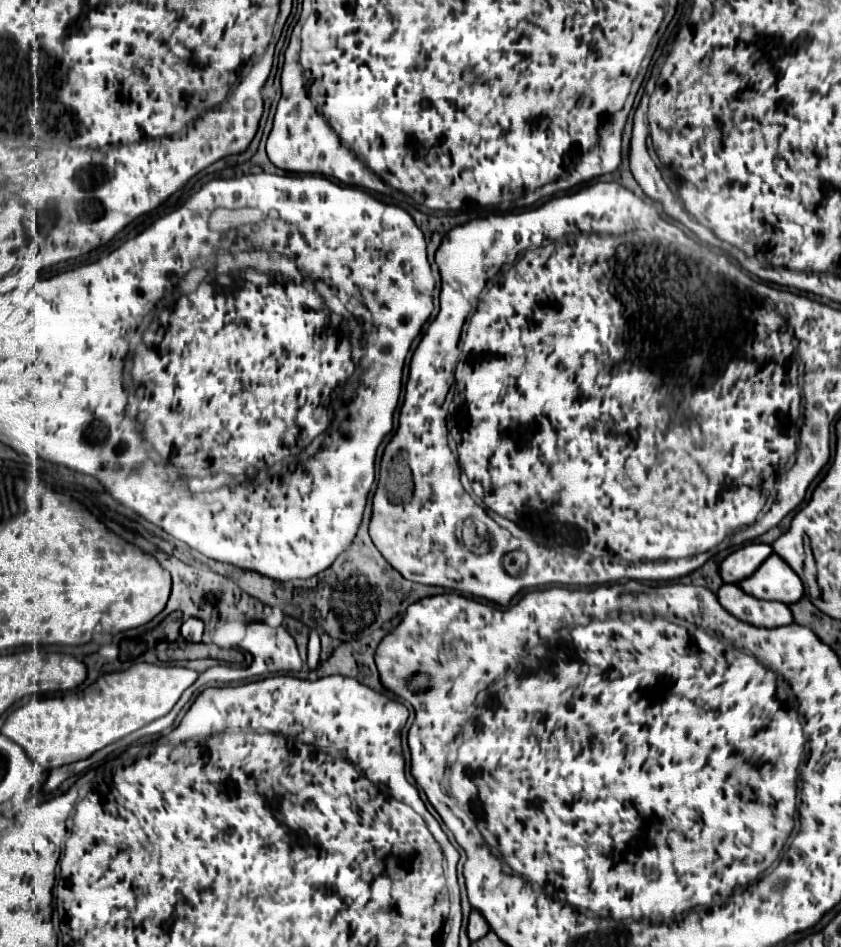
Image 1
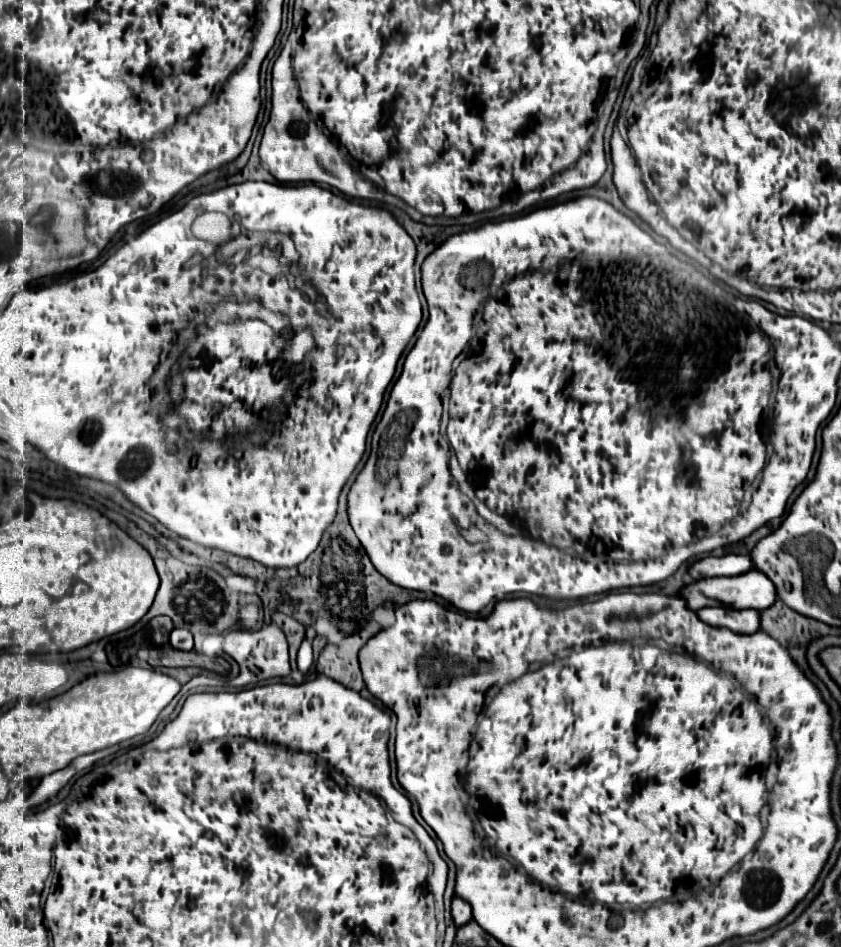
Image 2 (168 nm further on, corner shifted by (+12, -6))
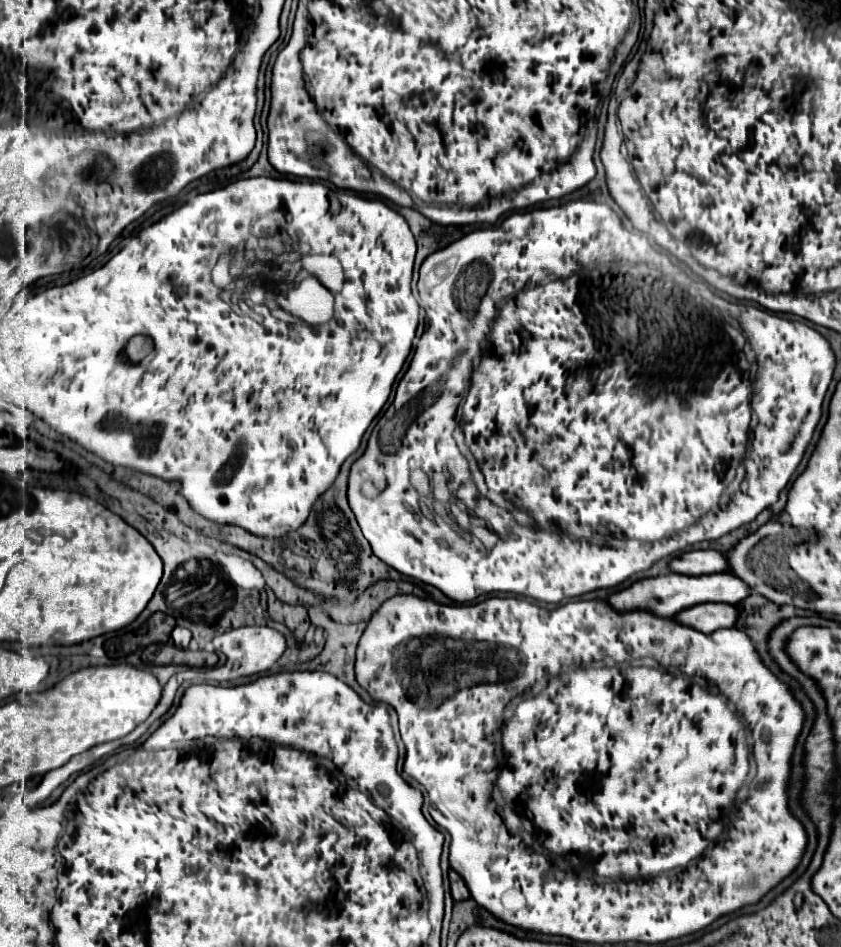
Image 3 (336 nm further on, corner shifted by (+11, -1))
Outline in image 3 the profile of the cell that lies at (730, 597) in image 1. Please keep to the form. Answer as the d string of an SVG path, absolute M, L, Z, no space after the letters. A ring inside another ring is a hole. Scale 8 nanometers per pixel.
M701 603L697 607L689 607L675 617L679 623L689 623L705 633L713 633L717 629L735 627L737 623L737 607L727 603Z

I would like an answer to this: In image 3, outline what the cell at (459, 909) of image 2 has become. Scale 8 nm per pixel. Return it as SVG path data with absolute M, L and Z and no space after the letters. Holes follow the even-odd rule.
M453 869L449 871L449 881L451 881L451 895L453 895L453 901L455 903L459 903L461 899L469 899L467 885L463 883L463 879Z

